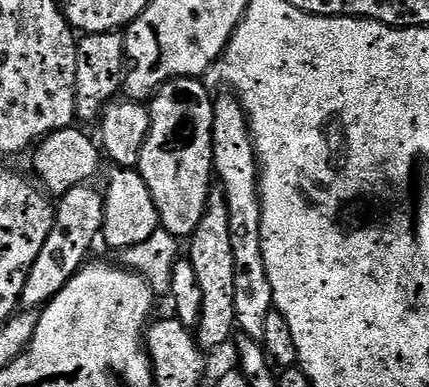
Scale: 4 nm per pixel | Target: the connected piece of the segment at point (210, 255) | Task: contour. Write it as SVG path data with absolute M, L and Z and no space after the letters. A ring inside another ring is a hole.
M212 190L209 194L205 214L201 216L197 230L189 238L189 244L189 259L203 291L201 318L197 329L199 347L204 350L219 348L237 332L233 310L233 242L229 238L229 206L222 191Z

